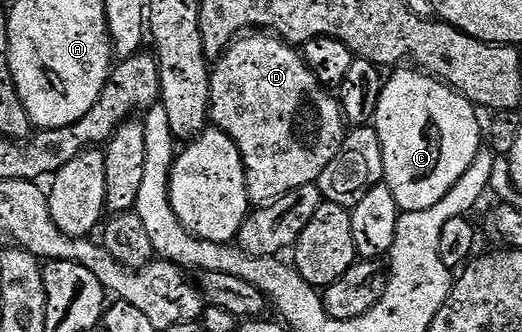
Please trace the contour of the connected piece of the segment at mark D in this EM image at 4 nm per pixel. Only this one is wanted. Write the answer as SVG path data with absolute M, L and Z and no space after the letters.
M246 33L234 42L213 64L210 72L210 123L218 127L240 149L246 170L246 188L251 204L269 205L300 185L317 183L328 161L340 153L348 134L342 106L331 88L322 83L306 64L303 52L273 33Z

